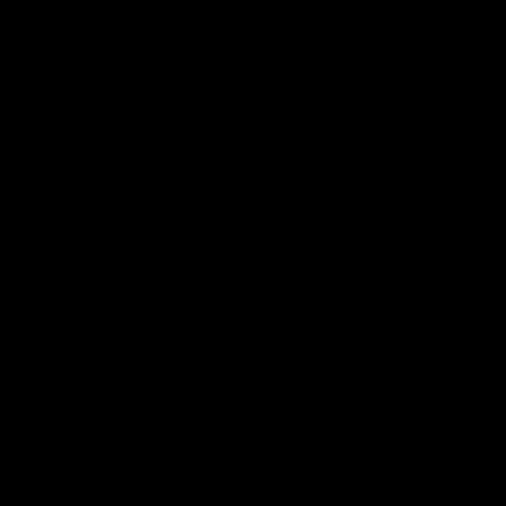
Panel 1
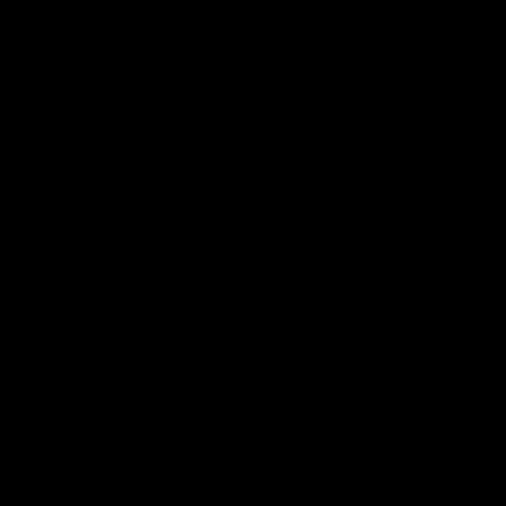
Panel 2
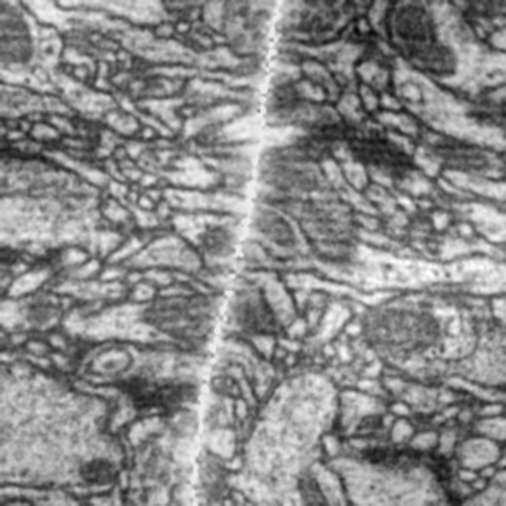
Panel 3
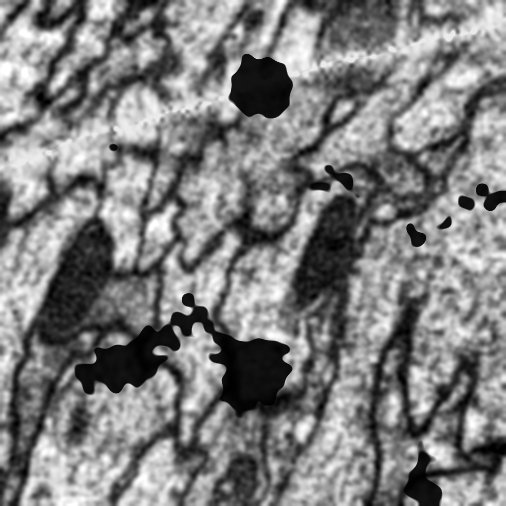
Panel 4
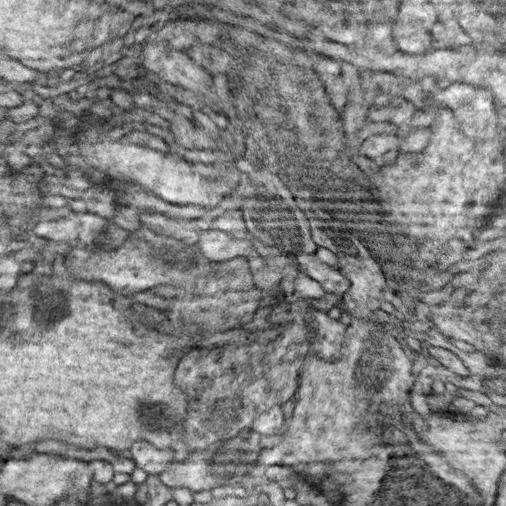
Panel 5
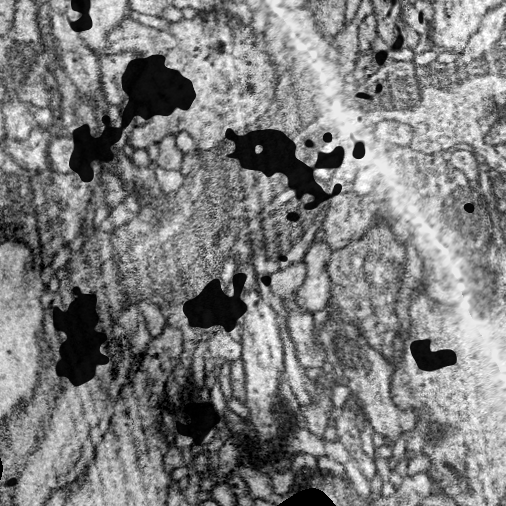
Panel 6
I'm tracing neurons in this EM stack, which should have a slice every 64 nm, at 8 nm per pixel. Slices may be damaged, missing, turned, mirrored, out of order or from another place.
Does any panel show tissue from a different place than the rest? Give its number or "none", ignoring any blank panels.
4

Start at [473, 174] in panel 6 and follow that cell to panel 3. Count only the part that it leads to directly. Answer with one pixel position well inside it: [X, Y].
[222, 443]

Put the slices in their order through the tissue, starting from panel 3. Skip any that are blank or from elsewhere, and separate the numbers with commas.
3, 5, 6

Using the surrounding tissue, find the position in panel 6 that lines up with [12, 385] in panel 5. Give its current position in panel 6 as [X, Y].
[504, 448]

